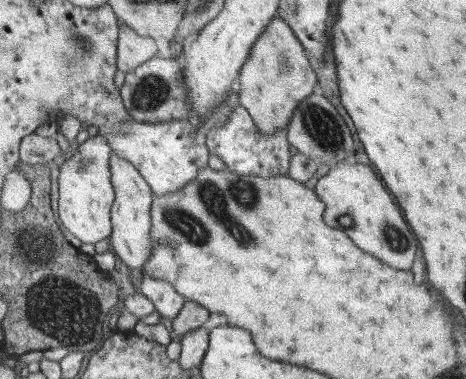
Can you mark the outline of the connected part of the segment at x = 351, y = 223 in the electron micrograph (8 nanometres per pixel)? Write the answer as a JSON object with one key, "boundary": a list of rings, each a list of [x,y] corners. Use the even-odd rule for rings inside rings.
{"boundary":[[[342,160],[340,164],[331,167],[325,176],[318,179],[314,191],[326,205],[324,219],[330,227],[344,230],[349,237],[354,239],[354,243],[358,247],[376,255],[384,263],[394,265],[398,269],[406,269],[406,271],[412,269],[412,265],[416,261],[418,239],[416,239],[416,235],[412,235],[410,225],[404,221],[402,209],[396,205],[394,197],[388,193],[388,189],[378,179],[378,175],[372,171],[372,167],[352,160]],[[388,227],[396,227],[398,231],[404,233],[404,237],[408,239],[406,249],[394,251],[390,247],[390,241],[386,237]]]}

